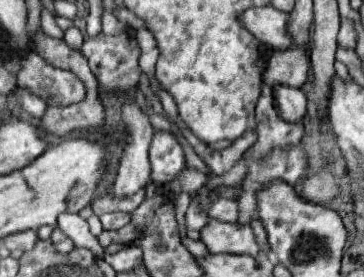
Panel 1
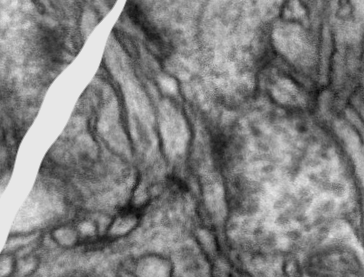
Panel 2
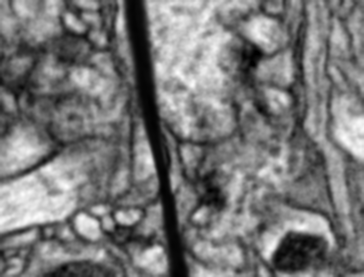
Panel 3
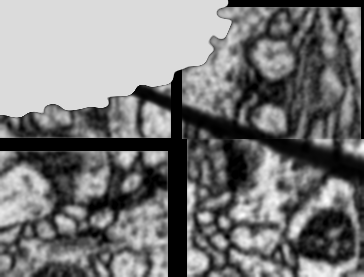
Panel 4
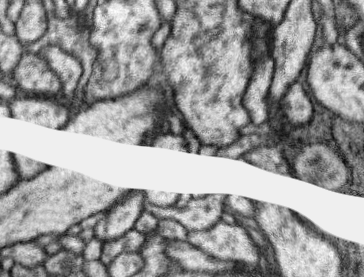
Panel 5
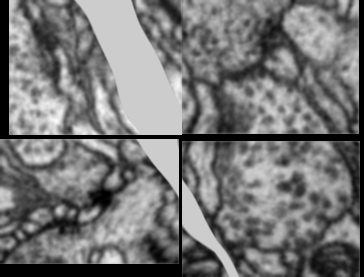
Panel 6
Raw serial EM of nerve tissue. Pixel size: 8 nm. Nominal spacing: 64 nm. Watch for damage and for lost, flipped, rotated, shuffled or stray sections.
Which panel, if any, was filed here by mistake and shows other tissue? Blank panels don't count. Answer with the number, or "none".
none

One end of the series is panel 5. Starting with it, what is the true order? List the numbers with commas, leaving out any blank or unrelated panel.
5, 1, 3, 4, 2, 6

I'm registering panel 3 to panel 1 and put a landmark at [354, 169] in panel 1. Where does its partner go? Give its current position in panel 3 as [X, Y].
[343, 171]

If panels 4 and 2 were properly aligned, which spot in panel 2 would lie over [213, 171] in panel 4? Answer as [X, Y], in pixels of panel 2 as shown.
[211, 187]

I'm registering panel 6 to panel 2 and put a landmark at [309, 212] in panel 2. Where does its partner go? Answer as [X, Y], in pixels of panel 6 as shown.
[305, 200]

